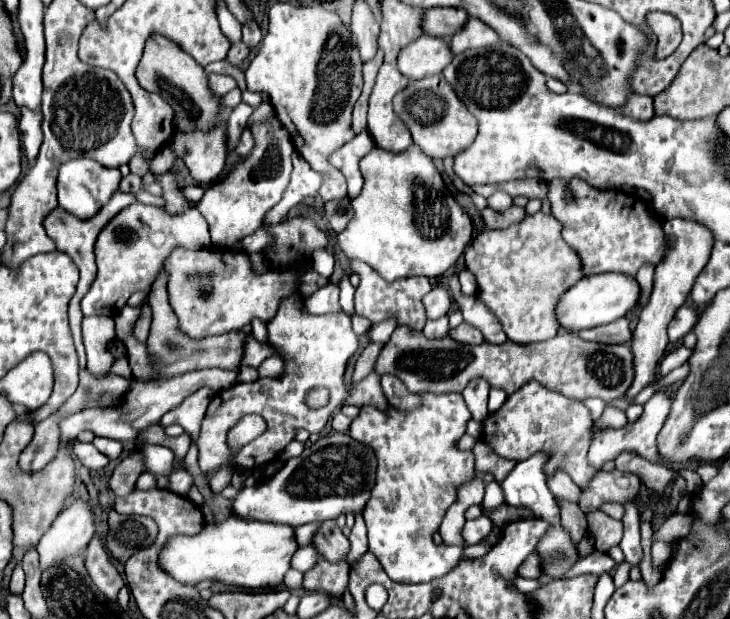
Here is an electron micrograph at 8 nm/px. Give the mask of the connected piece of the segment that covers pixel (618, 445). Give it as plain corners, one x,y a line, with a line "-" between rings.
656,392
646,404
644,404
644,414
634,422
634,424
626,424
624,428
613,429
607,428
598,430
592,438
592,446
590,446
590,452
588,452
588,462
592,466
596,466
600,470
600,466
606,462
606,460
614,460
620,452
636,452
640,454
642,458
650,460
652,464
660,464
662,462
662,456
658,454
658,448
656,448
656,438
670,414
670,406
672,406
672,398
666,394
666,392

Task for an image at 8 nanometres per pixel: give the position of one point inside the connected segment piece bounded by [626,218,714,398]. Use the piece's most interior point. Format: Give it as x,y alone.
689,243

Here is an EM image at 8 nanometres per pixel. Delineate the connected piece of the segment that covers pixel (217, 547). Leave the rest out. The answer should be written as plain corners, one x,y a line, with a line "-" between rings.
230,516
224,522
204,524
204,528
194,536
170,536
158,554
158,564
162,572
188,586
202,580
214,580
240,588
274,588
290,570
290,558
296,548
294,528
282,524
244,522

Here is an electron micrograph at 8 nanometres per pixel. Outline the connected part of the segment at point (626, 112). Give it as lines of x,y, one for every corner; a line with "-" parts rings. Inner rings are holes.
630,94
626,104
616,108
616,112
620,112
622,116
630,116
634,120
644,120
648,122
654,112
652,112
652,98
650,96
636,96
636,94

